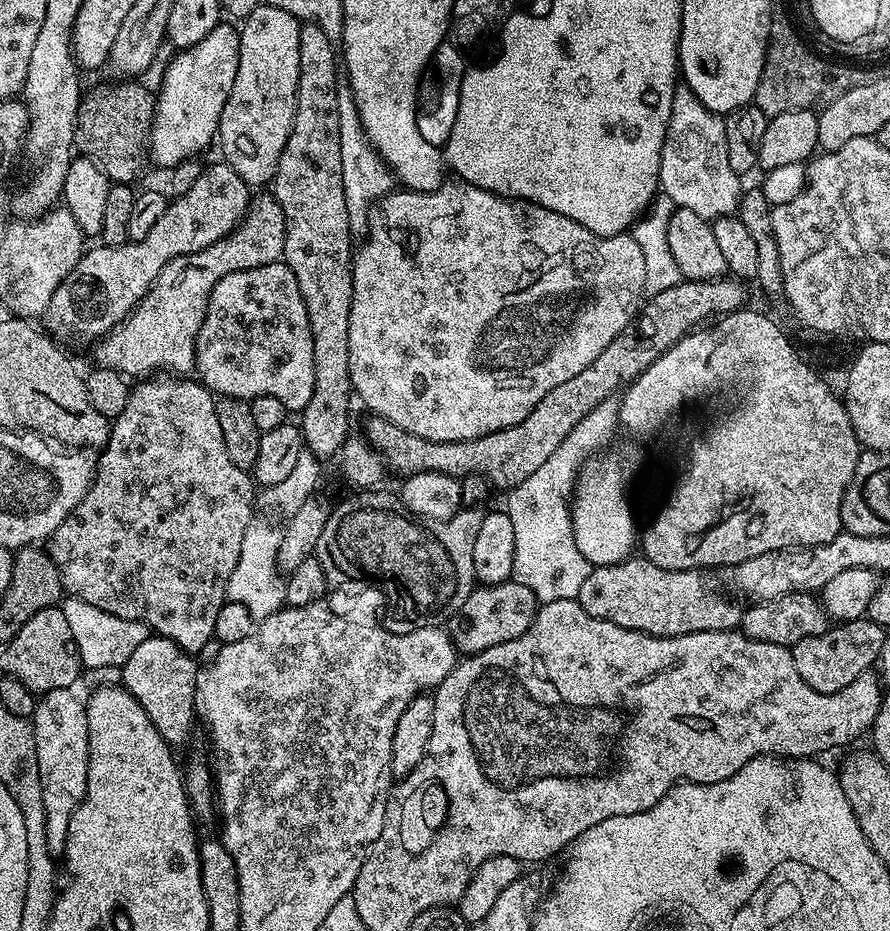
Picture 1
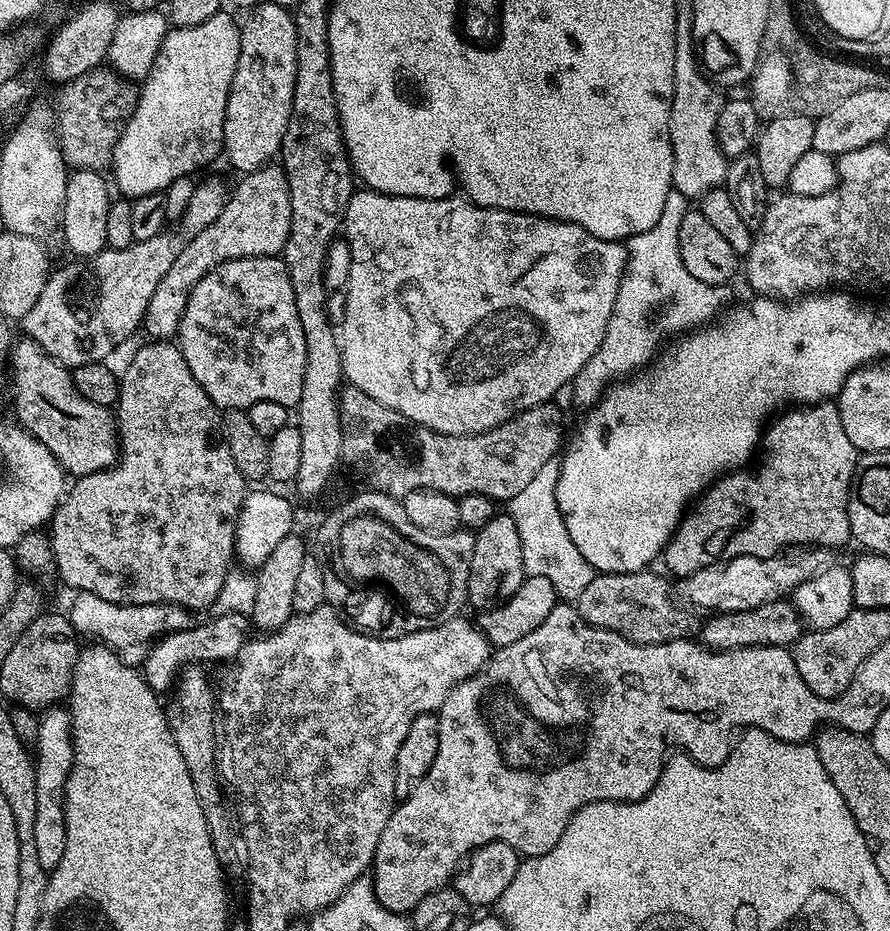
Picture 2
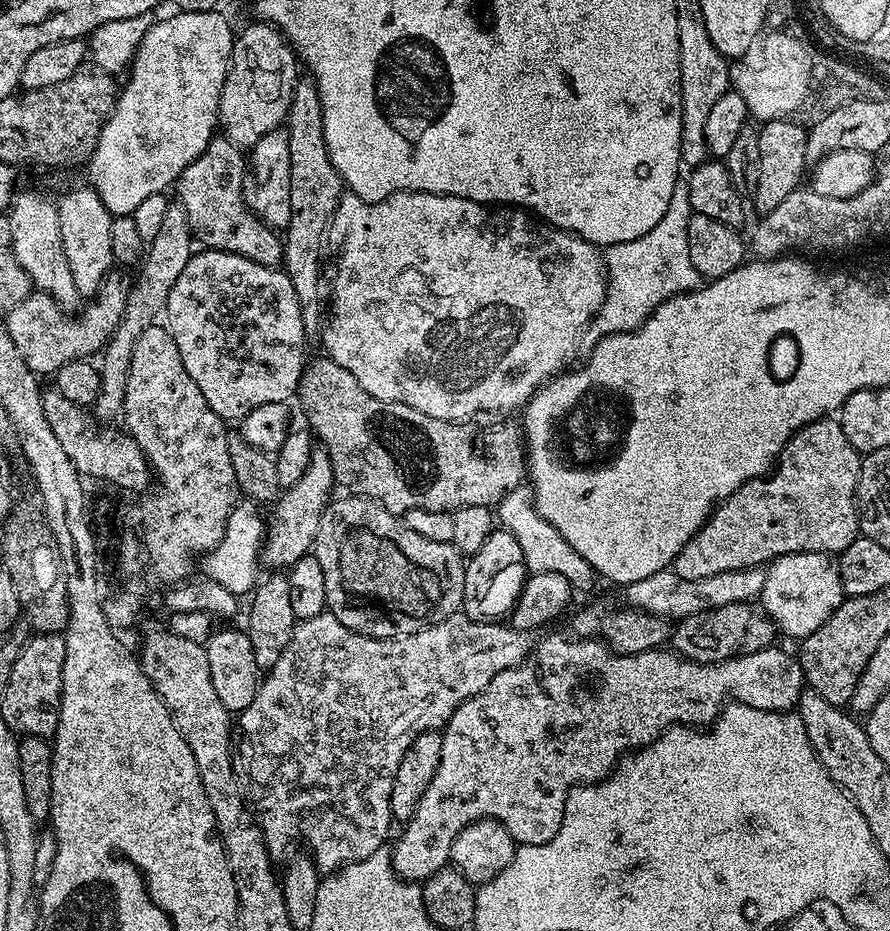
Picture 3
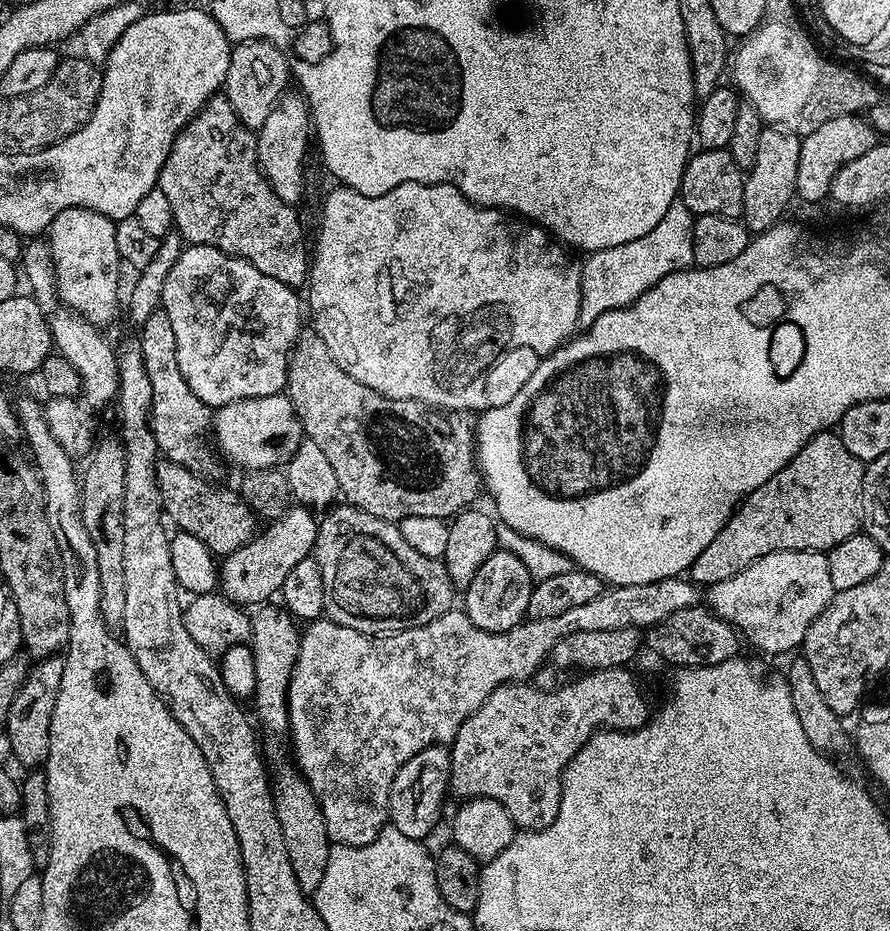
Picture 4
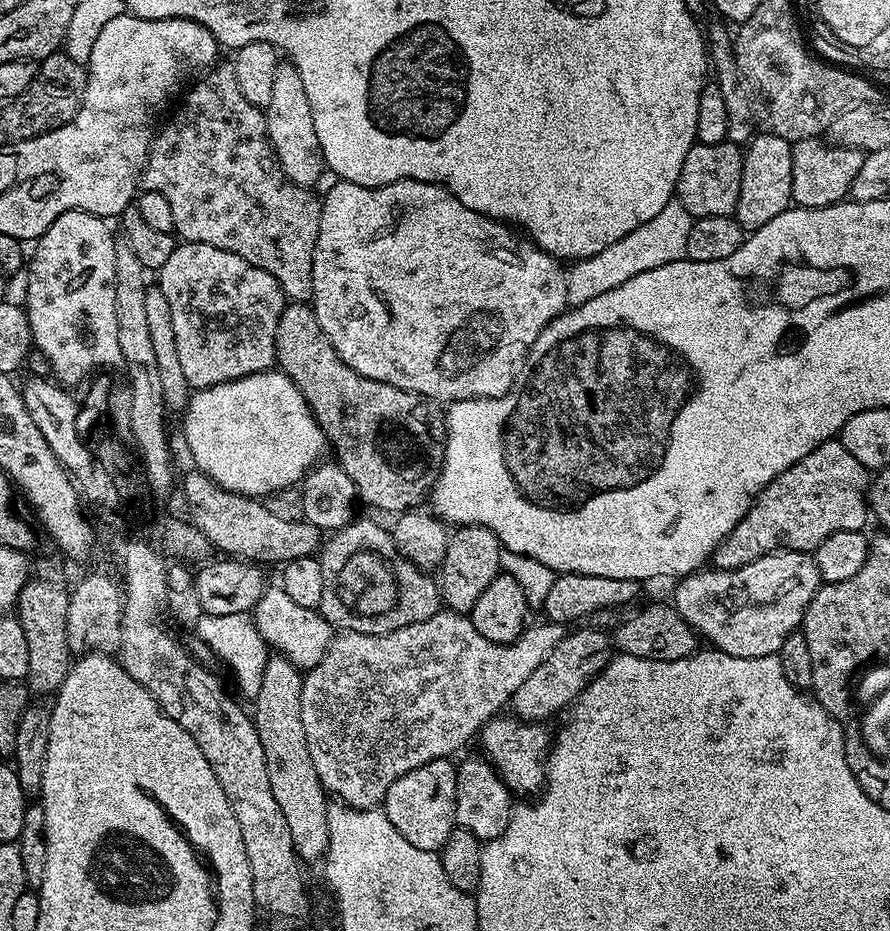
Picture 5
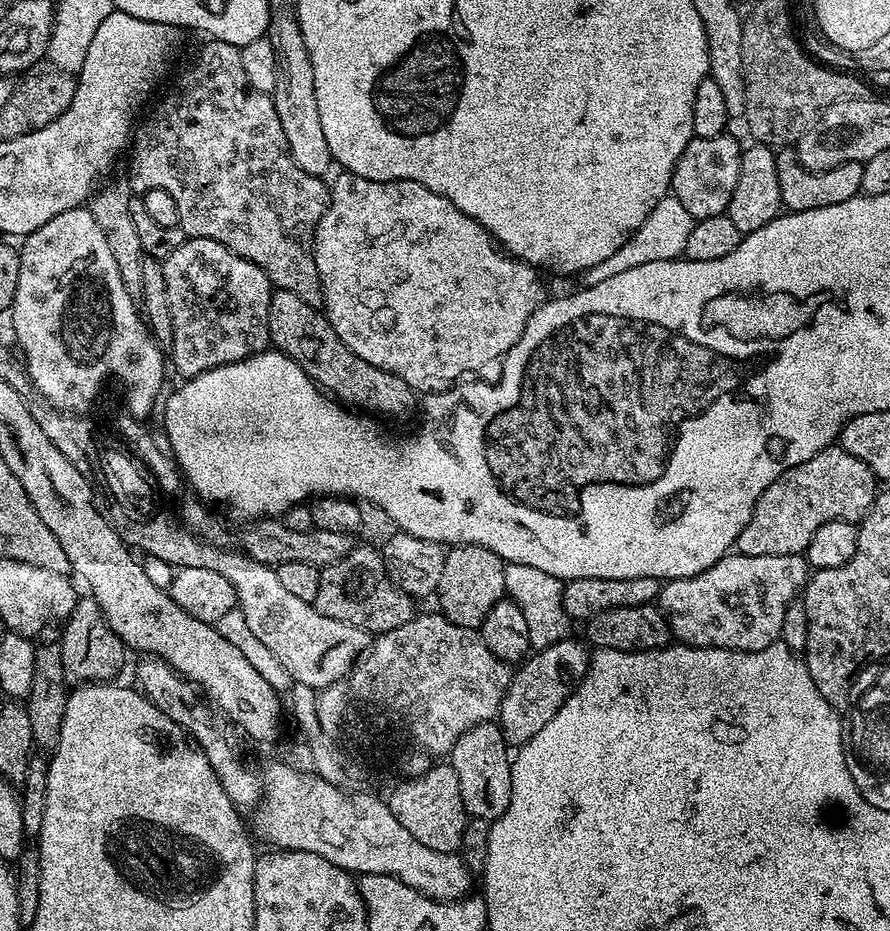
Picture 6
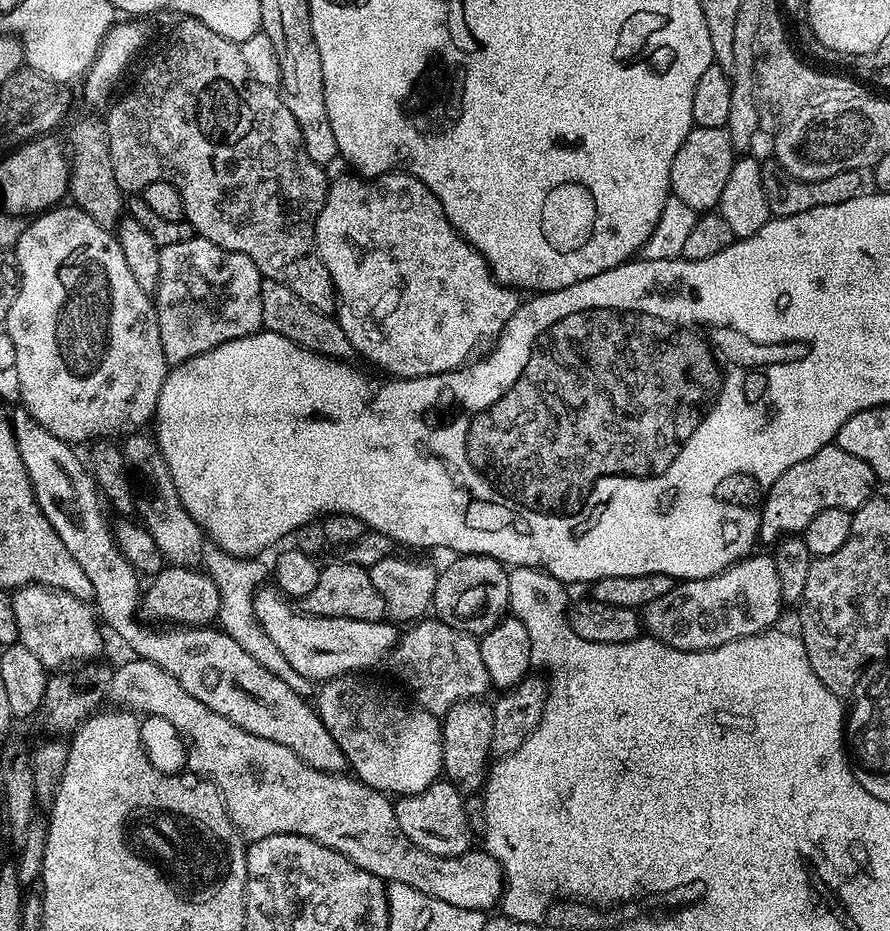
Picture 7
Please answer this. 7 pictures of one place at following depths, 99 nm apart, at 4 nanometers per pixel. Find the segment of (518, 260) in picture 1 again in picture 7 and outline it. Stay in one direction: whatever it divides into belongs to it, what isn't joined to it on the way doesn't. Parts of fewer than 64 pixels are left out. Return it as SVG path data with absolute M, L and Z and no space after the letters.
M381 172L371 178L365 178L360 174L344 176L341 180L333 179L328 186L328 197L322 206L322 214L318 214L316 223L316 249L320 252L322 262L326 270L330 270L330 278L336 287L338 301L338 319L342 330L346 330L346 338L350 338L353 349L361 352L372 364L377 364L382 371L388 372L389 377L413 380L419 376L433 376L443 372L454 372L463 368L473 359L472 351L483 340L495 341L503 332L506 322L516 313L522 300L513 289L505 284L499 284L492 275L488 264L484 261L484 253L476 249L474 244L468 243L465 237L456 231L455 226L446 218L438 198L429 188L419 180L417 176L411 176L409 172Z

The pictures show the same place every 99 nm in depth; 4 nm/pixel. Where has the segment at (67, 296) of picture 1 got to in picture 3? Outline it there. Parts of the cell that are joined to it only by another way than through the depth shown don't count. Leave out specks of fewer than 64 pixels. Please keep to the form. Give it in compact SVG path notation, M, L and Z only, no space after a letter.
M116 274L109 275L108 279L104 281L103 288L96 293L94 299L83 305L82 311L79 313L80 320L75 320L77 318L75 315L64 312L56 304L54 298L50 298L42 291L33 290L25 300L18 302L18 306L7 309L5 316L8 317L3 317L2 323L10 332L10 338L14 338L14 346L18 346L18 354L22 354L26 366L30 366L30 370L41 378L51 377L62 366L66 366L66 362L95 357L103 349L122 318L124 307L128 301L129 289L129 285L123 284Z

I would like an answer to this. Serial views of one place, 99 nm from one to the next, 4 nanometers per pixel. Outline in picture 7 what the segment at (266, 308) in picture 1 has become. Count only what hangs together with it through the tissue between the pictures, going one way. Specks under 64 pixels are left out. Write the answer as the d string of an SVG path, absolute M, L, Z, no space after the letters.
M193 235L192 239L186 242L178 242L160 250L154 303L162 334L162 354L170 366L186 362L198 354L206 354L206 350L214 350L214 346L246 338L264 328L260 267L250 262L246 254L231 252L198 235Z

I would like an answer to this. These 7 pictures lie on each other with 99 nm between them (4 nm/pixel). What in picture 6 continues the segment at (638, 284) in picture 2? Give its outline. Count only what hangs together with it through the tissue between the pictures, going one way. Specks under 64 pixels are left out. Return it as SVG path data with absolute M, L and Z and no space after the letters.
M666 195L659 200L654 210L647 216L645 222L638 230L603 262L598 262L582 274L582 282L585 287L597 285L616 274L622 274L631 267L642 266L645 262L679 259L685 250L686 241L690 238L695 220L682 202L674 195Z

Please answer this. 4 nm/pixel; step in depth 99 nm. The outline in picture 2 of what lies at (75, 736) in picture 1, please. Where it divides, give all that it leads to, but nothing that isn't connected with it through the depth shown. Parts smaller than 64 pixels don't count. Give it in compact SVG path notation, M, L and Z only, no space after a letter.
M53 705L41 713L38 738L34 741L35 812L34 846L42 868L52 871L62 860L66 850L65 786L73 762L72 718L67 707Z

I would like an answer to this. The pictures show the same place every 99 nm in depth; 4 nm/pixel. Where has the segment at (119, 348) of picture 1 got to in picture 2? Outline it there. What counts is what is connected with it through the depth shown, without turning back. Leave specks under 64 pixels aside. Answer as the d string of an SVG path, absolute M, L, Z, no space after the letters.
M273 162L253 172L245 172L239 179L236 188L234 184L231 189L220 217L210 226L203 228L193 240L188 241L187 246L182 250L182 254L178 254L178 258L174 258L174 266L170 266L170 270L166 270L166 278L162 278L162 282L156 284L154 298L150 298L150 306L146 310L142 325L143 331L149 332L149 337L172 338L179 333L182 314L186 310L186 302L192 292L192 287L207 272L214 270L222 262L250 258L251 256L280 256L283 253L286 238L290 238L290 222L292 221L290 186L283 167L279 163Z

